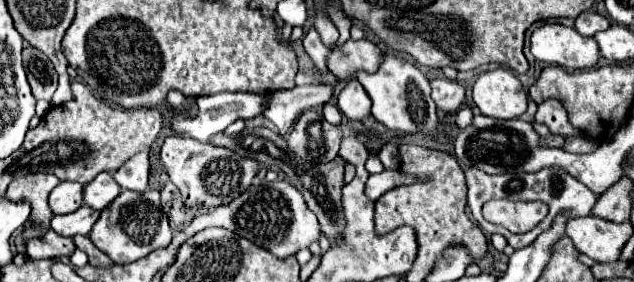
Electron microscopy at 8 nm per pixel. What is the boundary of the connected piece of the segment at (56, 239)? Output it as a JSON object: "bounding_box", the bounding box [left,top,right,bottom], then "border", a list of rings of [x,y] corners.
{"bounding_box":[26,229,76,259],"border":[[[48,229],[42,237],[34,237],[26,241],[26,255],[30,259],[54,259],[62,255],[70,255],[76,249],[72,237],[62,237]]]}

